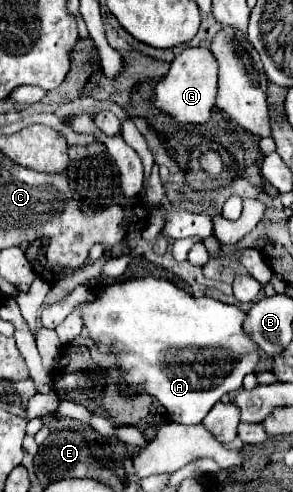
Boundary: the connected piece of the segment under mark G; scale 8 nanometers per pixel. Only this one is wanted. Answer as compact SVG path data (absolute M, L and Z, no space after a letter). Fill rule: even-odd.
M187 47L173 59L169 73L157 83L153 103L181 123L207 123L211 109L215 107L215 89L217 61L213 53L205 47Z

